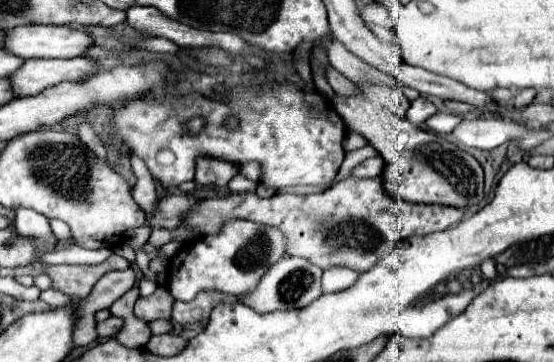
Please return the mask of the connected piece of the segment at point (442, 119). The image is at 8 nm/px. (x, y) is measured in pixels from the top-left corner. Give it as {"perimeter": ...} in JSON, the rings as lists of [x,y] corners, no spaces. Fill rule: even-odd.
{"perimeter":[[[438,112],[434,114],[432,118],[426,120],[426,126],[434,132],[440,132],[440,134],[450,134],[458,124],[462,122],[462,118],[458,114],[450,114],[450,112]]]}

